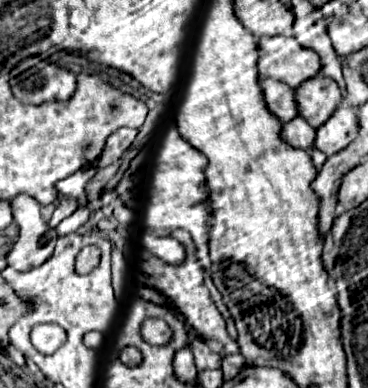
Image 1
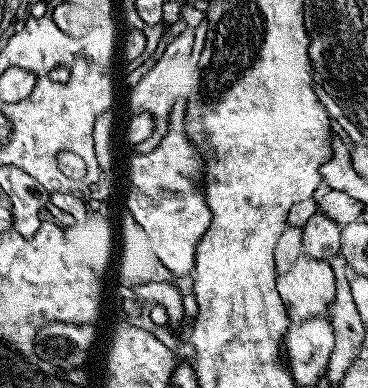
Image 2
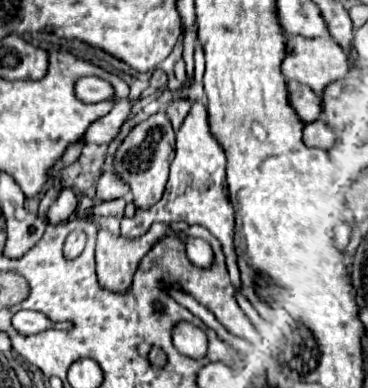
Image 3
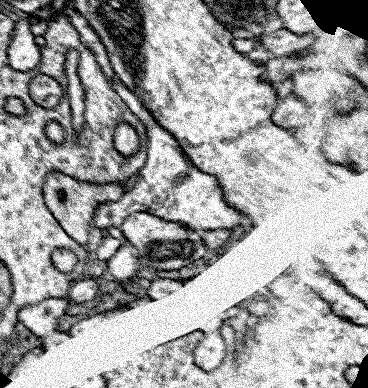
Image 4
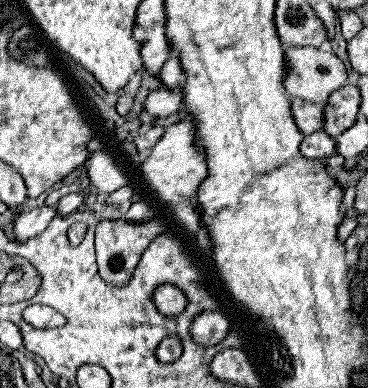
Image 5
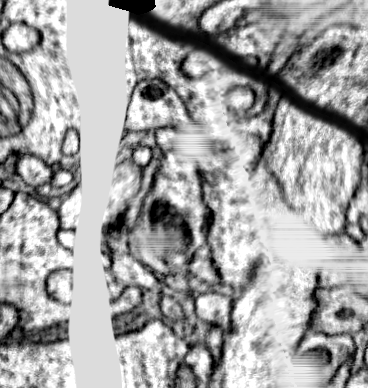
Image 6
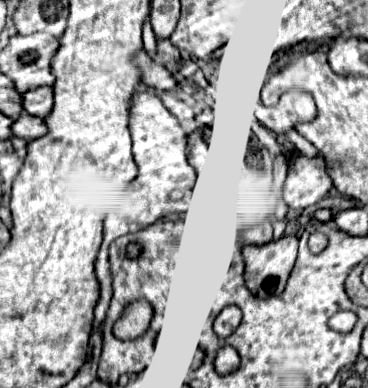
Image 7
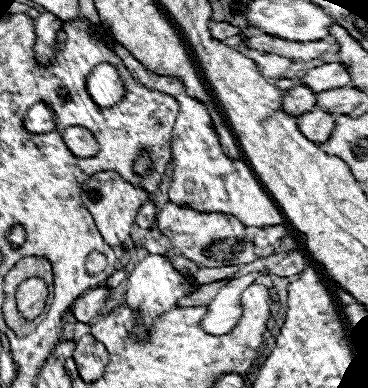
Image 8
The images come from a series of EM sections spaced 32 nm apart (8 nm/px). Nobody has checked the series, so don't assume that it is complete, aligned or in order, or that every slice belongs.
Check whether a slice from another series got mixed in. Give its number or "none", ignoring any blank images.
none

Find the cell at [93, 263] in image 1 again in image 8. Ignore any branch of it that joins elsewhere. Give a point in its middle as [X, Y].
[94, 263]

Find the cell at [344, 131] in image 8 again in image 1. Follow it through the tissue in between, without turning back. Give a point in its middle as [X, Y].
[285, 60]

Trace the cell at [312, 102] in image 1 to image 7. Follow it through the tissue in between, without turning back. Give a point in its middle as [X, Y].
[4, 98]

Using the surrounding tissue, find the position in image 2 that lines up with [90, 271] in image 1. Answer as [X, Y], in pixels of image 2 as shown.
[69, 153]

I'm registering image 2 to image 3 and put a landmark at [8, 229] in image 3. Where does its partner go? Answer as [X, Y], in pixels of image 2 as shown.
[13, 198]

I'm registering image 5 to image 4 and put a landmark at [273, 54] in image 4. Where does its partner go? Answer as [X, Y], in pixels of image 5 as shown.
[353, 193]

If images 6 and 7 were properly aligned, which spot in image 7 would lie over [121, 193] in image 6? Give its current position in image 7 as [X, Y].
[293, 185]

